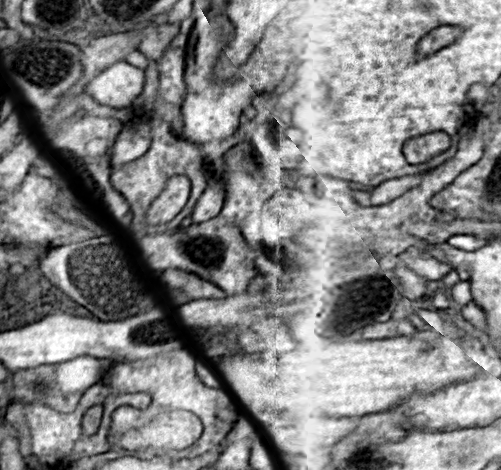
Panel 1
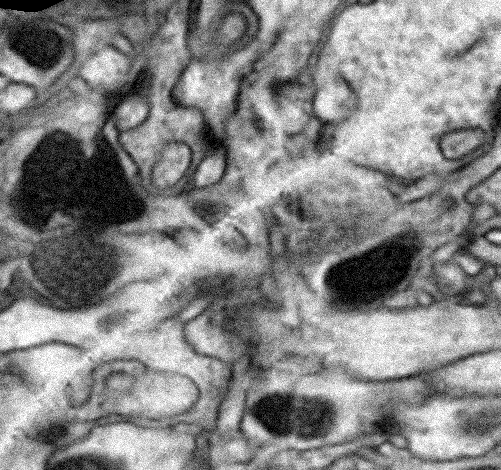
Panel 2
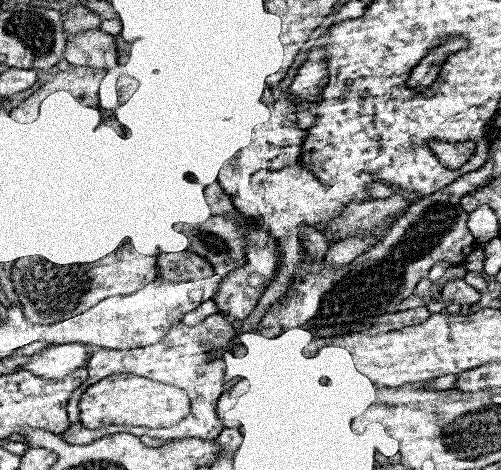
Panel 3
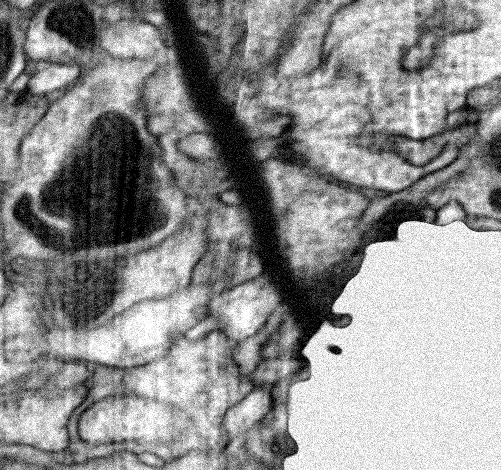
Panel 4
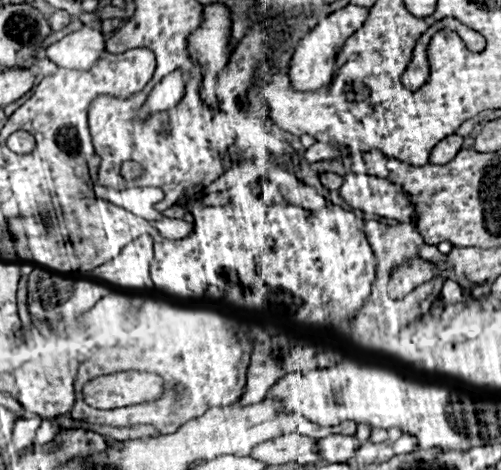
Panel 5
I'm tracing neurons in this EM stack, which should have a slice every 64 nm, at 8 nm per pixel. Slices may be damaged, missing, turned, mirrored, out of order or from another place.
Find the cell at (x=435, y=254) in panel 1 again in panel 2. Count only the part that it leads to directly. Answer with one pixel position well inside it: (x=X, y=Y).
(x=469, y=263)

